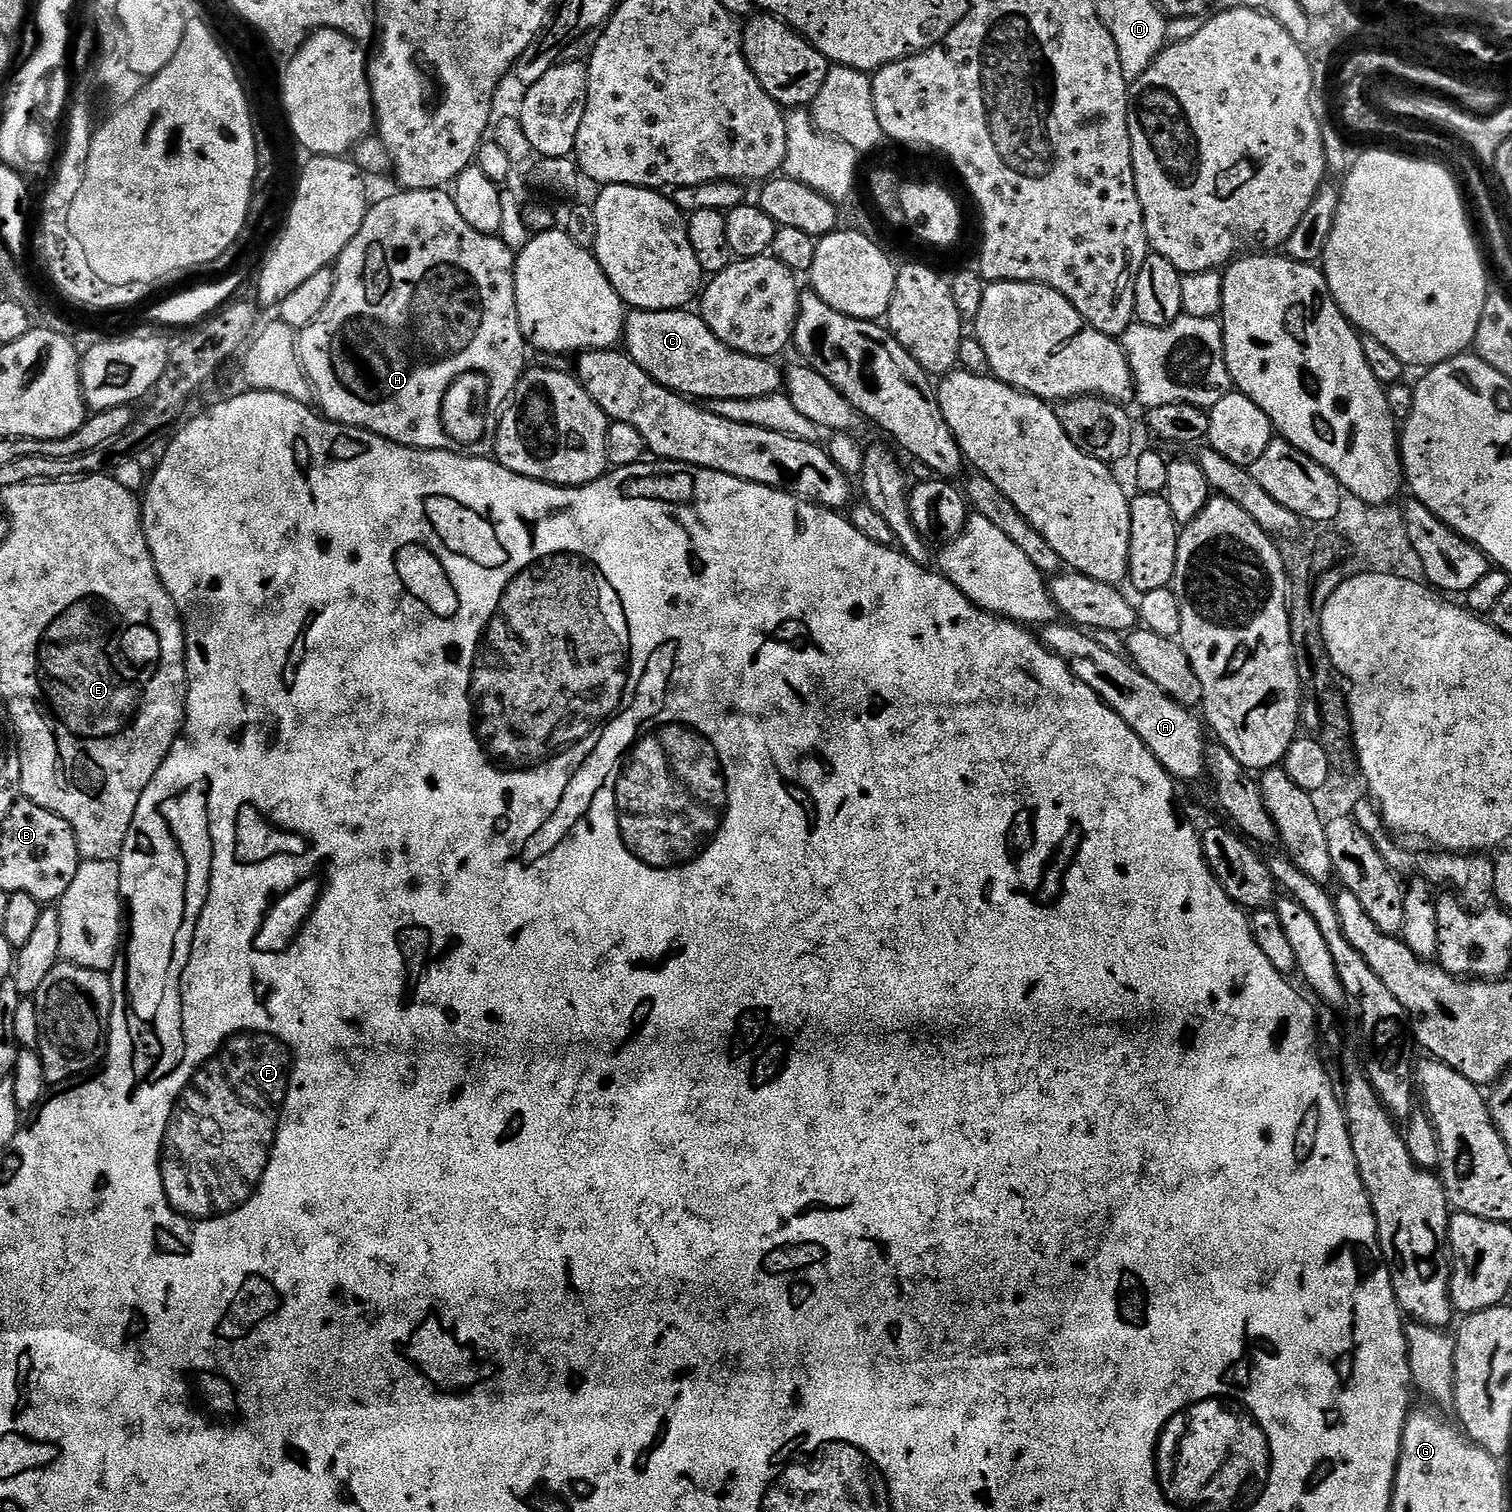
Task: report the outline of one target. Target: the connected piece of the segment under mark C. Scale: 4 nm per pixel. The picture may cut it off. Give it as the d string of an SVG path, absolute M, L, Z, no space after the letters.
M632 310L627 313L624 322L623 347L627 356L638 364L661 386L682 397L691 398L696 402L707 402L710 400L721 400L722 398L762 398L782 388L782 368L771 359L763 356L751 356L742 354L726 342L722 342L706 326L706 322L695 311L677 310L674 312L641 312Z

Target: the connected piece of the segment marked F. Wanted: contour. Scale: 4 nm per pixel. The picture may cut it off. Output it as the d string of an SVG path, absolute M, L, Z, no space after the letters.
M264 1028L228 1032L196 1068L188 1068L180 1092L172 1096L172 1108L168 1108L168 1120L164 1120L164 1132L160 1132L160 1148L156 1148L160 1192L164 1192L164 1204L168 1204L168 1212L176 1220L184 1220L184 1224L216 1224L216 1220L228 1220L228 1216L244 1212L260 1196L260 1188L268 1180L268 1168L272 1168L270 1160L276 1160L276 1148L280 1148L292 1080L296 1080L296 1048L284 1036L264 1032Z

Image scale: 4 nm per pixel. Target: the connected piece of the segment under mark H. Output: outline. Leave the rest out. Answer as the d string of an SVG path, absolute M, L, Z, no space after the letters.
M435 188L434 190L396 190L393 196L380 200L371 205L350 246L342 250L339 260L334 265L336 281L334 282L334 294L330 294L330 302L310 326L299 329L298 347L300 349L300 361L304 367L304 373L312 384L315 399L320 400L319 411L329 420L337 424L347 424L349 428L365 428L368 432L378 434L395 444L401 444L407 448L421 450L449 451L453 447L451 438L447 436L443 428L443 399L452 384L467 372L477 372L487 377L491 388L491 395L500 402L507 401L516 389L516 383L526 371L524 364L524 348L526 341L520 323L518 322L518 306L516 305L516 257L517 253L506 246L506 242L499 235L491 236L474 230L474 226L466 223L466 218L458 214L458 206L452 201L447 191Z

